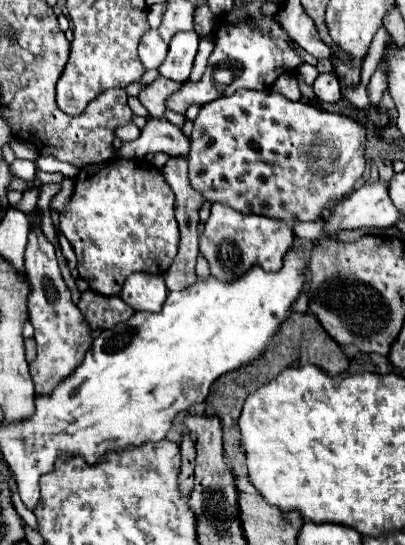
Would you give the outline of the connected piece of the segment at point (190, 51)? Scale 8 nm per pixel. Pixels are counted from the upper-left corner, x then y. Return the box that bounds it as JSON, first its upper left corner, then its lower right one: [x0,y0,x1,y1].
[157,32,199,82]

